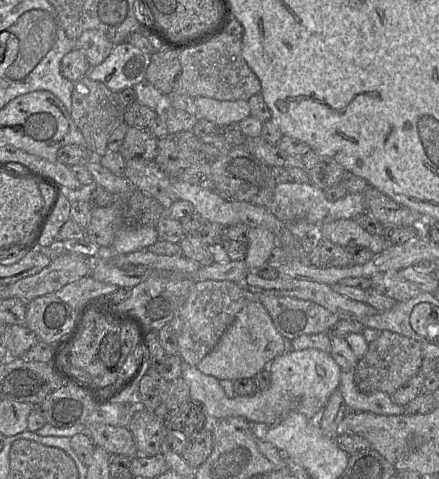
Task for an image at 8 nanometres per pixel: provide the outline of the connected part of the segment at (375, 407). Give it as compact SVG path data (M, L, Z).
M354 370L341 372L338 390L349 411L369 412L378 415L401 415L405 413L405 407L396 404L391 395L384 392L361 392L355 383Z

